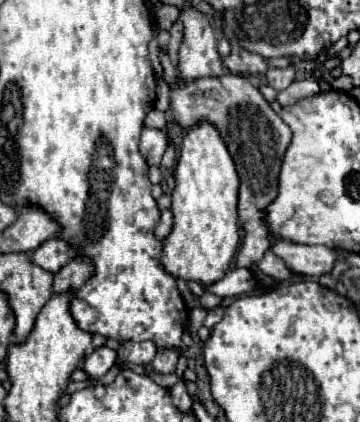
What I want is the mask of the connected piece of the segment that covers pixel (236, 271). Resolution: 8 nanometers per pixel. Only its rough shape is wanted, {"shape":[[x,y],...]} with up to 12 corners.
{"shape":[[233,268],[205,290],[239,296],[255,288],[249,268]]}

